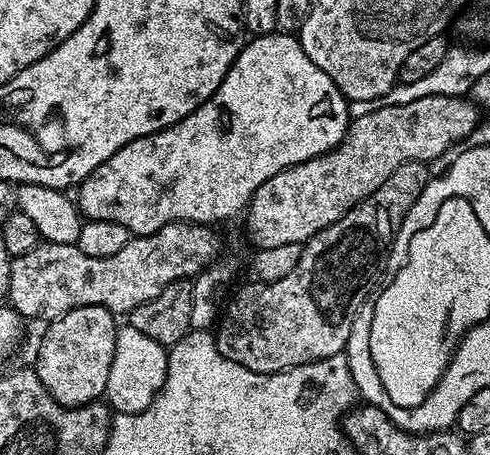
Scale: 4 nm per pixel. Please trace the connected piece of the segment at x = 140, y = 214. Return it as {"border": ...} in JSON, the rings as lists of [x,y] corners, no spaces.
{"border":[[[282,31],[266,33],[260,37],[252,36],[244,44],[243,50],[237,55],[235,62],[229,67],[221,87],[217,87],[215,94],[205,103],[201,103],[201,107],[197,107],[197,111],[185,115],[185,119],[165,127],[152,137],[142,137],[133,143],[125,143],[125,147],[121,147],[121,151],[109,155],[109,159],[105,159],[105,163],[101,163],[101,167],[94,169],[79,184],[81,199],[78,203],[78,211],[89,221],[121,223],[121,227],[128,229],[132,235],[156,233],[161,227],[172,225],[175,221],[189,221],[196,225],[215,227],[218,226],[218,221],[227,221],[230,217],[237,216],[238,213],[240,216],[251,201],[251,196],[261,187],[261,183],[265,183],[265,179],[273,179],[273,175],[277,175],[297,163],[305,163],[309,159],[319,157],[338,147],[343,142],[343,136],[347,134],[348,124],[347,98],[333,83],[333,79],[329,79],[329,75],[325,75],[325,71],[321,71],[321,67],[317,67],[317,63],[313,63],[313,59],[309,59],[309,55],[305,55],[298,36]]]}

